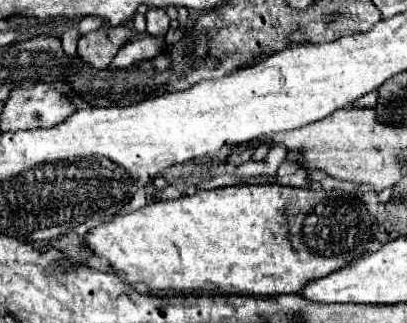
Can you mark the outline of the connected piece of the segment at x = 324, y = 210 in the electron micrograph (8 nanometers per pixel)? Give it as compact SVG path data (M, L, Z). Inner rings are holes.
M263 183L263 185L219 187L219 189L211 189L211 191L201 189L195 195L183 195L183 197L173 199L173 201L151 203L141 211L135 211L135 213L125 215L125 217L117 217L115 221L111 221L107 225L95 227L93 231L89 231L85 235L85 243L97 255L105 257L115 271L123 271L127 275L129 283L145 283L145 287L151 291L165 291L165 289L173 289L173 291L217 291L217 293L229 293L229 295L245 291L247 295L271 297L271 295L281 295L281 293L299 293L303 289L303 283L307 283L307 279L315 279L315 275L329 275L331 271L337 271L337 269L349 265L351 261L367 255L369 253L367 247L375 239L373 225L375 225L375 217L369 213L367 205L363 201L359 201L357 197L345 193L345 191L339 191L339 189L313 191L313 189L289 187L289 185L281 185L281 183ZM293 189L295 189L295 219L293 219L293 211L291 211Z

